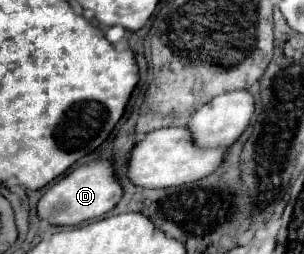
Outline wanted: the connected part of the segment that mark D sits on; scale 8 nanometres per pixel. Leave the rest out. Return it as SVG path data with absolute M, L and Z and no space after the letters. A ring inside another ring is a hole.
M104 158L104 160L92 160L88 164L82 164L68 172L64 178L60 178L48 192L40 198L38 202L38 216L48 220L50 224L80 224L84 220L100 218L108 214L122 198L122 186L116 178L114 170L114 160Z

